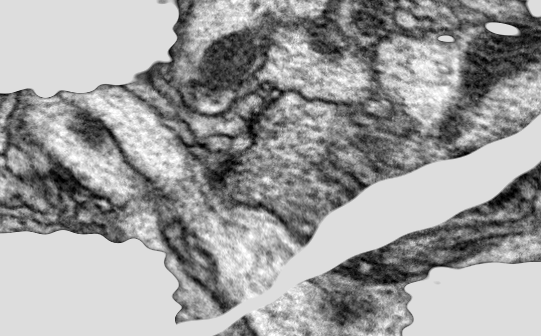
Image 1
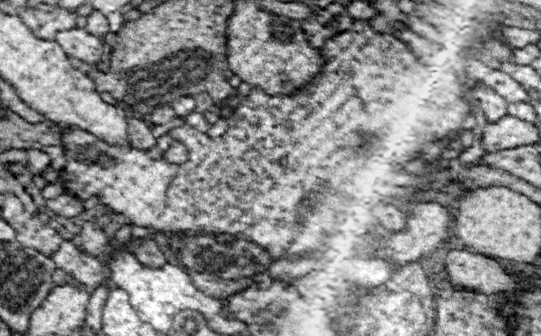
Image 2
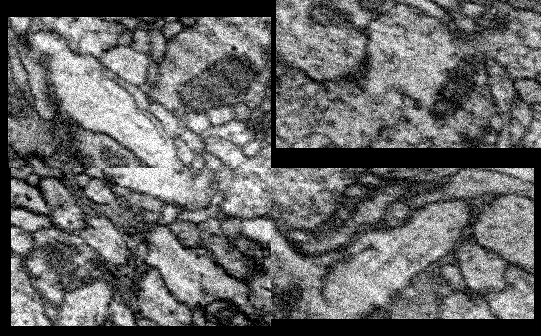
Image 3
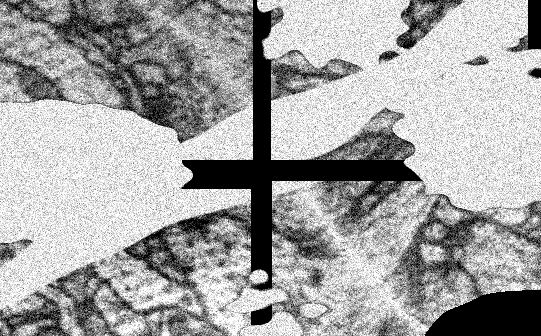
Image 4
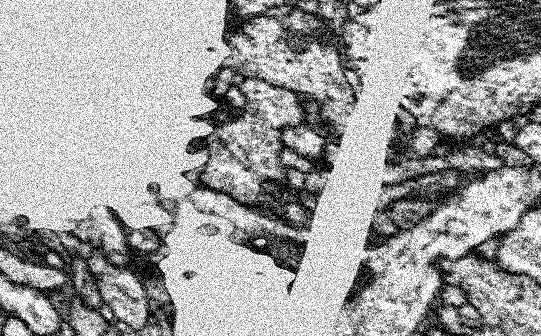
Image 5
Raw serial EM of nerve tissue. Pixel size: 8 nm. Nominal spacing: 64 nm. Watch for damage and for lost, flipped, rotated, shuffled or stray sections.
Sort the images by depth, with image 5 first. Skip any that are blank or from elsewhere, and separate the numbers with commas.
5, 1, 4, 3, 2

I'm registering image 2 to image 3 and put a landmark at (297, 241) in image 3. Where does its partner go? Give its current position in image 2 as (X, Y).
(279, 260)

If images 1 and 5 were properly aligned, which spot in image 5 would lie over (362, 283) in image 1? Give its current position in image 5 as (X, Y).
(295, 233)

